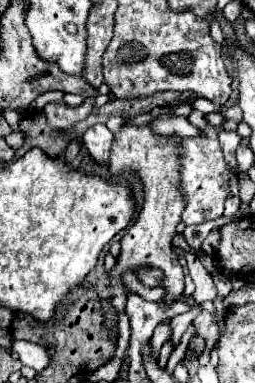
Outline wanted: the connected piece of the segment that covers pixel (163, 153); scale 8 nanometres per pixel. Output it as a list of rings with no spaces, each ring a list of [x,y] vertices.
[[[130,120],[122,122],[122,130],[114,134],[112,152],[110,152],[110,172],[112,176],[124,176],[126,172],[132,172],[142,178],[144,182],[144,206],[138,212],[138,218],[128,228],[126,236],[122,238],[122,254],[118,258],[118,266],[114,272],[110,272],[112,280],[112,304],[116,312],[124,310],[126,304],[126,290],[120,282],[122,272],[132,270],[136,272],[140,266],[154,266],[164,272],[164,288],[168,290],[168,296],[162,300],[166,304],[174,302],[174,296],[180,296],[184,290],[184,274],[182,266],[178,262],[178,256],[172,252],[172,238],[176,236],[176,226],[182,222],[180,216],[184,212],[186,200],[180,188],[180,136],[162,136],[156,134],[148,124],[146,126],[134,126]]]

